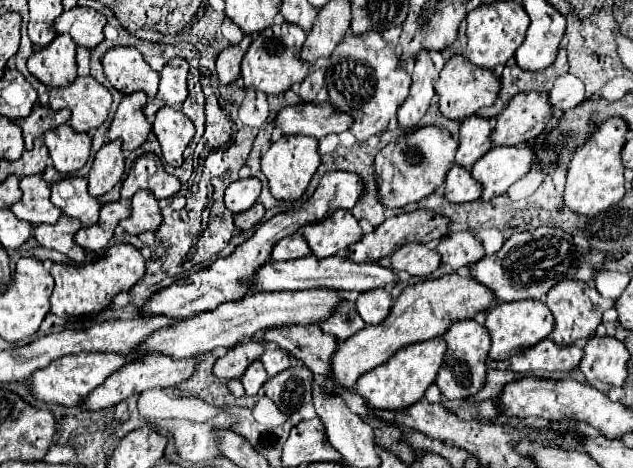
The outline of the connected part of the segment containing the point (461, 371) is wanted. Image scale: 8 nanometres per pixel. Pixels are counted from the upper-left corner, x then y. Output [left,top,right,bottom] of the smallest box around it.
[436,319,490,401]

